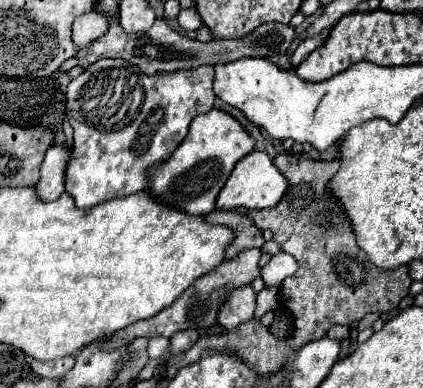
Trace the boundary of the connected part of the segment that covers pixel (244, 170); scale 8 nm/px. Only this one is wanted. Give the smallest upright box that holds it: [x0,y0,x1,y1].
[216,151,288,209]

